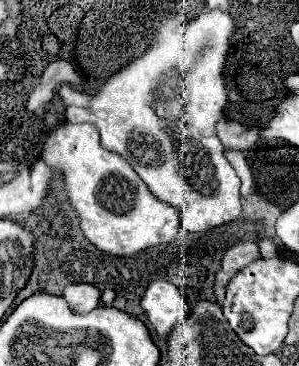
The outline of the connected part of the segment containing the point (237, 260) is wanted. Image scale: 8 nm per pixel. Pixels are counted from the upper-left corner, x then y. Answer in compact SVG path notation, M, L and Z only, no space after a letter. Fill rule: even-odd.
M241 242L239 246L231 246L227 250L214 280L214 293L219 304L224 301L227 284L235 276L235 272L239 272L239 268L243 268L245 264L251 264L251 260L259 260L259 258L261 258L261 254L259 254L257 244Z

